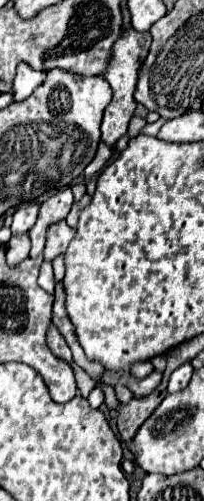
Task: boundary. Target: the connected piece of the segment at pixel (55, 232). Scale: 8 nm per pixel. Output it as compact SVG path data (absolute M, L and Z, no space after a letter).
M65 221L53 223L47 229L47 243L45 243L45 259L53 261L59 253L65 253L67 245L75 237L75 229L71 229Z

